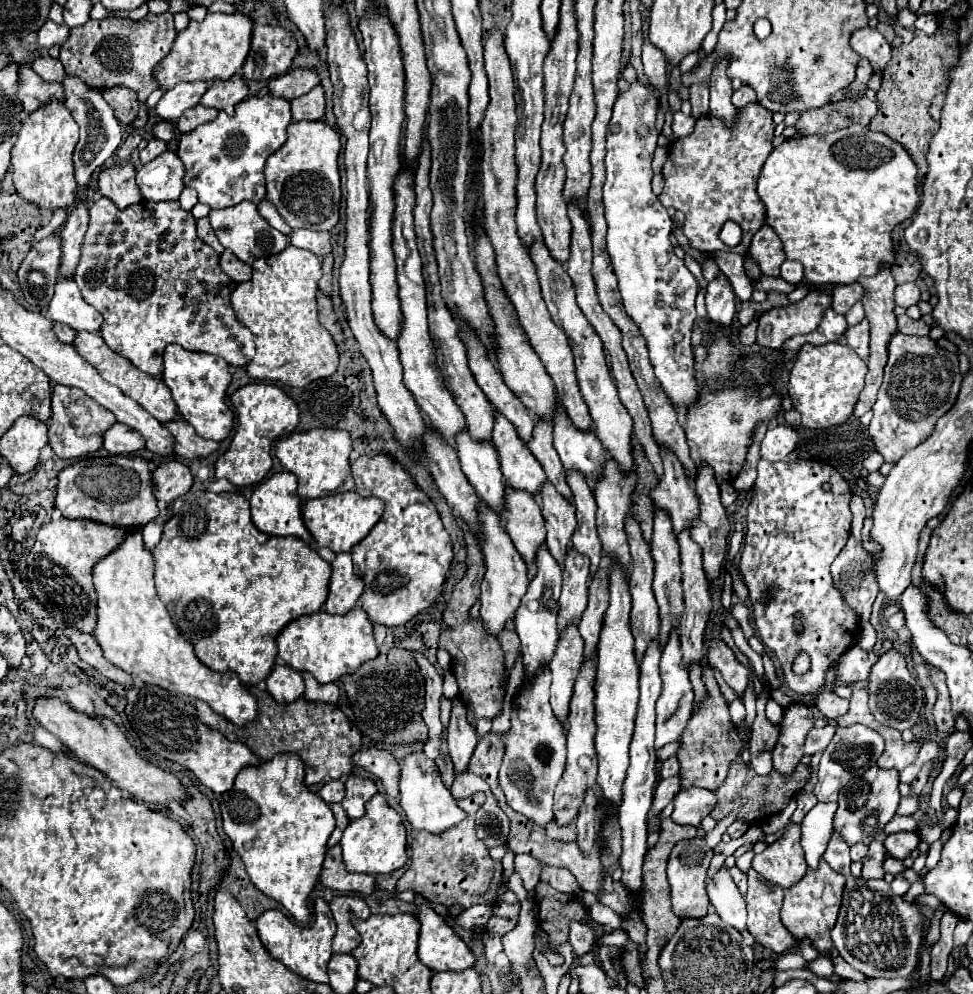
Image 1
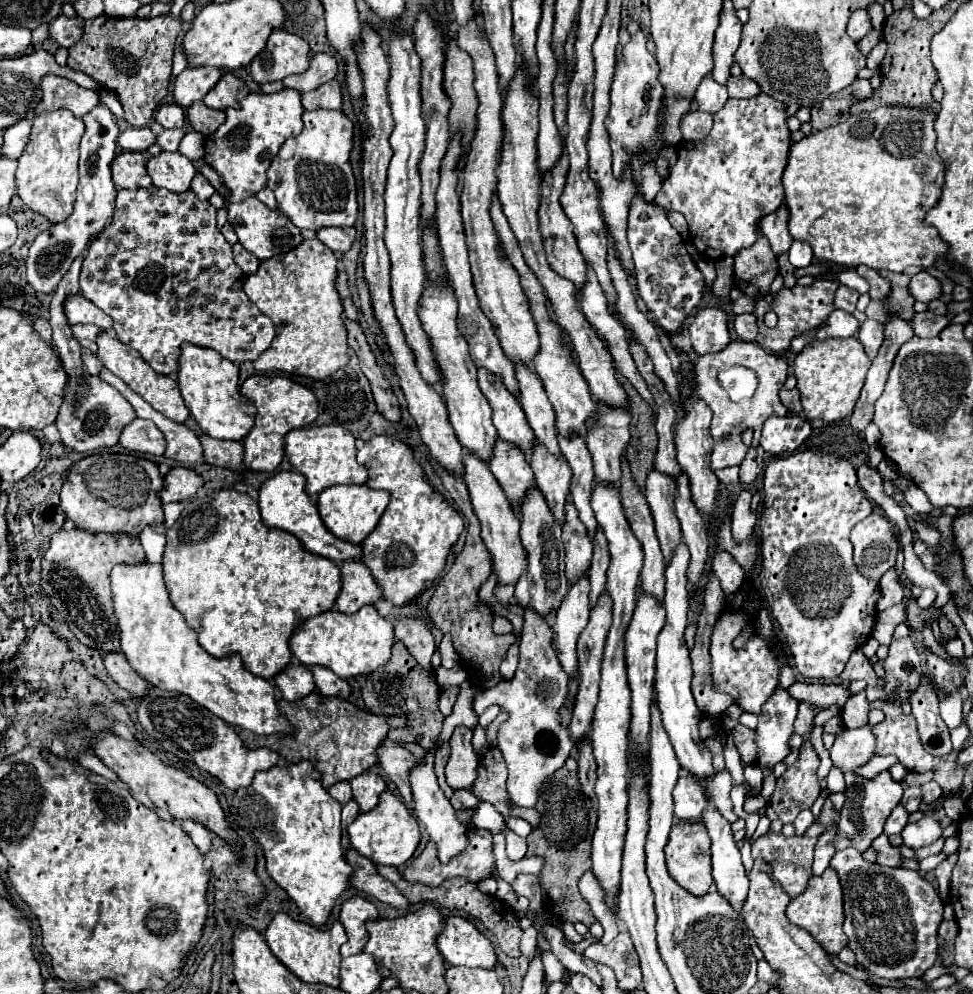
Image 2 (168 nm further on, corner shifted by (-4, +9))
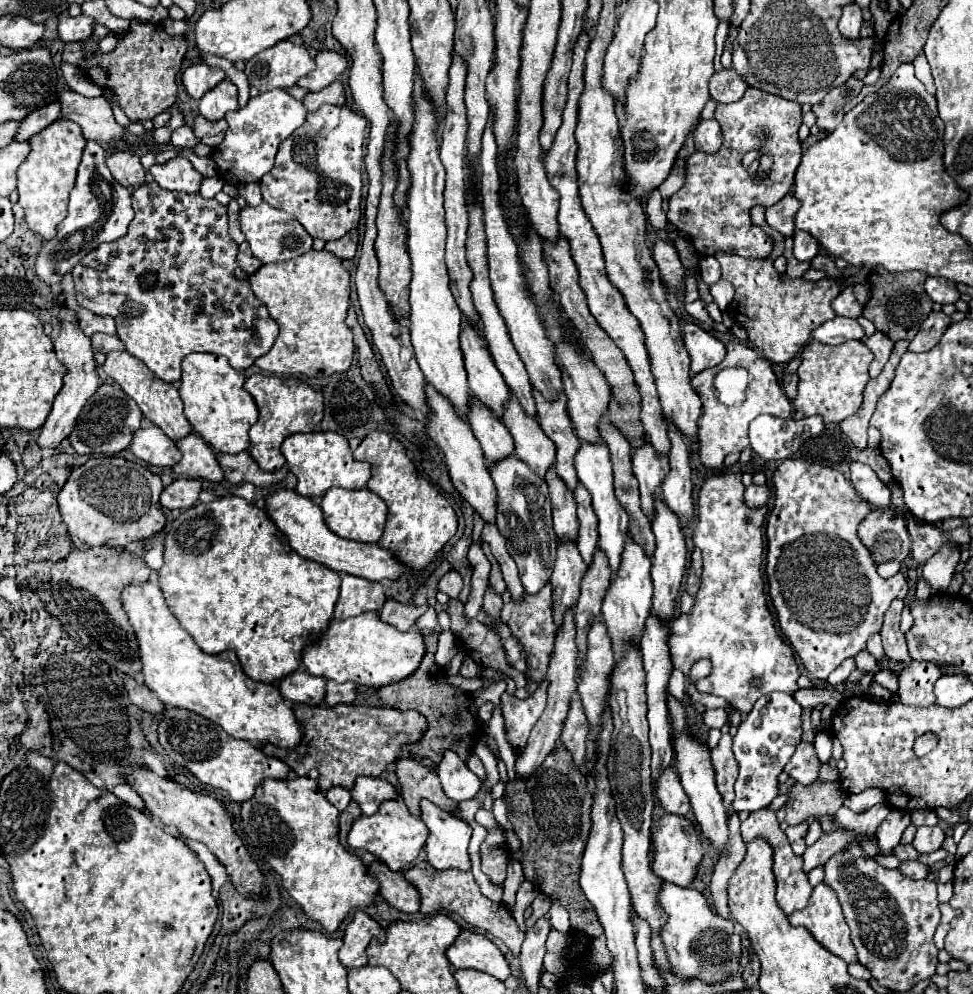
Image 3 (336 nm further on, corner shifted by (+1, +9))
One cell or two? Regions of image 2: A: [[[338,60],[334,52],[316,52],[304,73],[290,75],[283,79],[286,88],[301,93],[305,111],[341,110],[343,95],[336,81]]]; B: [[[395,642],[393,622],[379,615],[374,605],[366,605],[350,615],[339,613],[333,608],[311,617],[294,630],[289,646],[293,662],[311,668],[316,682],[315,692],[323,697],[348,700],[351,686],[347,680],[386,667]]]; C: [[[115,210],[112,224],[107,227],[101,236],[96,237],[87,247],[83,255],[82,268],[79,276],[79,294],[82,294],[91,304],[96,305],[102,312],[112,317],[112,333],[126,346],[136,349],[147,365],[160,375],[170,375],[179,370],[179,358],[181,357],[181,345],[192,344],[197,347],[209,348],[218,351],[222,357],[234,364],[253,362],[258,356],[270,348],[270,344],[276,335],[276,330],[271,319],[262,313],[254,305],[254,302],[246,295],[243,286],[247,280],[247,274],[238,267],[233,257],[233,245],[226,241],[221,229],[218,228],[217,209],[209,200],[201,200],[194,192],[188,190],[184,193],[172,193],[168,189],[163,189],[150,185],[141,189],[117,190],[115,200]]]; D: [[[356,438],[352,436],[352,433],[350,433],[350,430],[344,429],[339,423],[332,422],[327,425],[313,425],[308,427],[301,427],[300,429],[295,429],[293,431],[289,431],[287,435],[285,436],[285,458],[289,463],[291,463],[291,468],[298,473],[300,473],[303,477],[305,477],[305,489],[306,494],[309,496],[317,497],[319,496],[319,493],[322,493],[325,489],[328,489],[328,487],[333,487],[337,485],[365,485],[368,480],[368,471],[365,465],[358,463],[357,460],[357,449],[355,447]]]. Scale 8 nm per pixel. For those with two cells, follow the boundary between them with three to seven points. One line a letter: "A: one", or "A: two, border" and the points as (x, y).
A: two, border (334, 78), (313, 90), (301, 94)
B: two, border (310, 667), (318, 665), (329, 668), (337, 676), (346, 680)
C: one
D: one

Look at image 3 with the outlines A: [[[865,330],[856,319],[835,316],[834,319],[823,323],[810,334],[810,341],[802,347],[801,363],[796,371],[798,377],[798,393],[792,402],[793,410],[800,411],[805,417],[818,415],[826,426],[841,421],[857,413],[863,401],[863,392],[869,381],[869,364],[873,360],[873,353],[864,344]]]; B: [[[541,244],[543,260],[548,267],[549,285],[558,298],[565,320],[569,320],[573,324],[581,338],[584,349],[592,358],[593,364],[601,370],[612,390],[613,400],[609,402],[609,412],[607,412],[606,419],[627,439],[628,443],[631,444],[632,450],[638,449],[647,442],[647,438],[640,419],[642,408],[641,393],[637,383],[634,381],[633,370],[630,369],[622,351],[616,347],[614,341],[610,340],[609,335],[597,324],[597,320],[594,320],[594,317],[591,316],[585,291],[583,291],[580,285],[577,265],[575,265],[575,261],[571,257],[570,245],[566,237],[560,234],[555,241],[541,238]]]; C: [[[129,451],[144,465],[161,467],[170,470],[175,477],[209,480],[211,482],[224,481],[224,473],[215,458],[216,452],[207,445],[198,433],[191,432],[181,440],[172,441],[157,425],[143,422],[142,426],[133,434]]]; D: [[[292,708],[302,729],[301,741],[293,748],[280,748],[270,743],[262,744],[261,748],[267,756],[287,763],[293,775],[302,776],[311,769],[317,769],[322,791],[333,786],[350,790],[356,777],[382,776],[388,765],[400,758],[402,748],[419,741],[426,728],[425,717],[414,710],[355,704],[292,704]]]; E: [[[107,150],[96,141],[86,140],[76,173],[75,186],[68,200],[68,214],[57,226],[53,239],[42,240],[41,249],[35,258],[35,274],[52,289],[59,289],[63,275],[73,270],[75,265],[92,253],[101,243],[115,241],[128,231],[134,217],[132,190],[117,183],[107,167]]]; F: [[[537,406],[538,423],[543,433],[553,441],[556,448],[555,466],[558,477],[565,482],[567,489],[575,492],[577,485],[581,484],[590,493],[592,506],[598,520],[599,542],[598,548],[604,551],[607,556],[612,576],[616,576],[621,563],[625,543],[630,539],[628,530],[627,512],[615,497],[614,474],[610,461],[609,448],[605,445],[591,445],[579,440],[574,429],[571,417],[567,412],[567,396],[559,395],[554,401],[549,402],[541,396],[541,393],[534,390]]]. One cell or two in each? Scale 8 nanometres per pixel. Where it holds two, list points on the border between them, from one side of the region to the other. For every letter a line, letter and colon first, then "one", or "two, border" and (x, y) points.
A: two, border (810, 340), (814, 339), (818, 342), (832, 345), (840, 344), (849, 339), (863, 340)
B: one
C: two, border (174, 442), (180, 453), (180, 458), (170, 470)
D: one
E: one
F: two, border (582, 442), (573, 458), (577, 479), (580, 483)

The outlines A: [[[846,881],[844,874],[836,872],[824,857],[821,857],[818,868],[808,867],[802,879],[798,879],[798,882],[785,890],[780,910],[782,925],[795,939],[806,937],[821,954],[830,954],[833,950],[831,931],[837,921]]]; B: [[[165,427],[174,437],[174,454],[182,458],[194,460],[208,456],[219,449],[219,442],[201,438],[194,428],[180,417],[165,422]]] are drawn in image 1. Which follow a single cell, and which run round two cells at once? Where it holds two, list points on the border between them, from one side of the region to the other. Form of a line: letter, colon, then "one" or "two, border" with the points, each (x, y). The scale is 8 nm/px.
A: one
B: one

